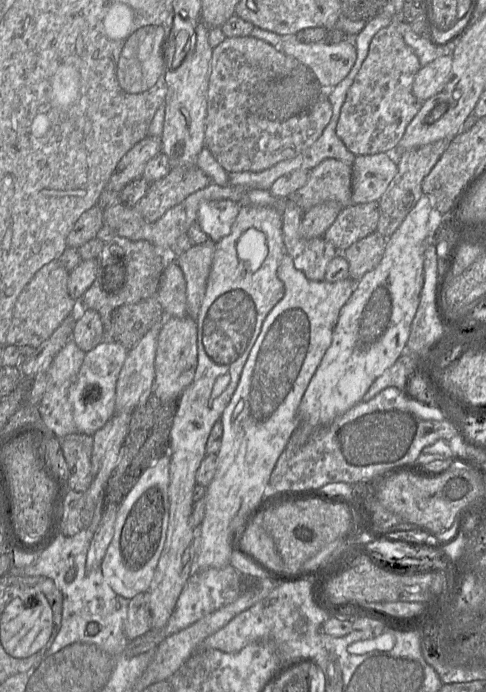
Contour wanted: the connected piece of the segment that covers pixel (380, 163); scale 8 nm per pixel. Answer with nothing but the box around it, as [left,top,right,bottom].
[352,153,397,203]

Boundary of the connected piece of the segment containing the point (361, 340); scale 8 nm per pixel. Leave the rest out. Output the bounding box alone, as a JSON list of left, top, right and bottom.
[288,194,431,447]

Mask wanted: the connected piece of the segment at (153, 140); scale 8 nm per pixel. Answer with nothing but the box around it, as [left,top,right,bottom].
[106,135,161,193]

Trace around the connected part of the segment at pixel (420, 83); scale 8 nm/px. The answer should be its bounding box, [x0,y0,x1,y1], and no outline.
[412,55,452,102]

